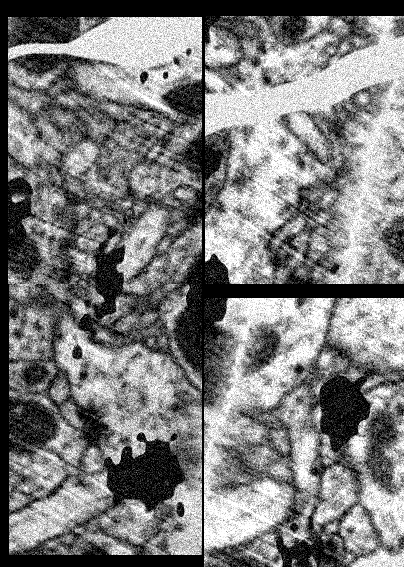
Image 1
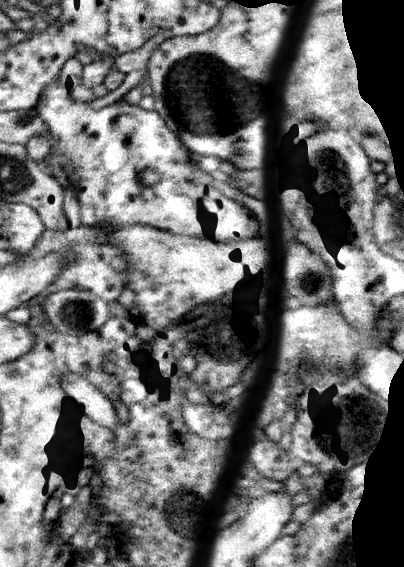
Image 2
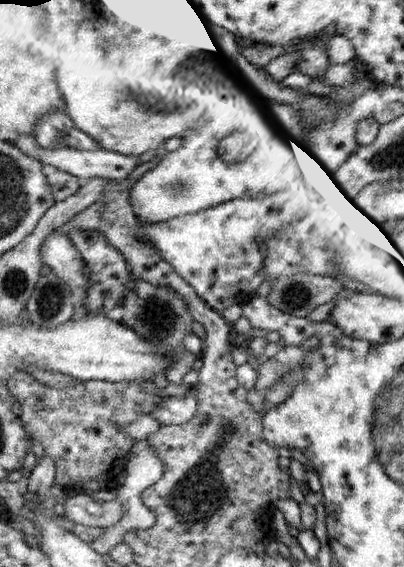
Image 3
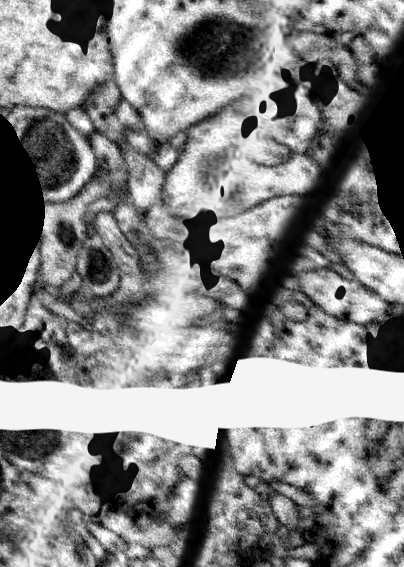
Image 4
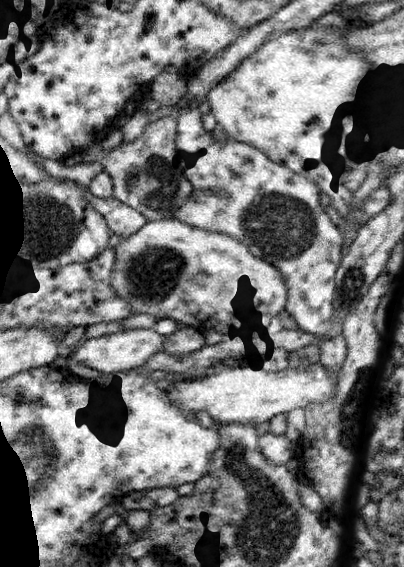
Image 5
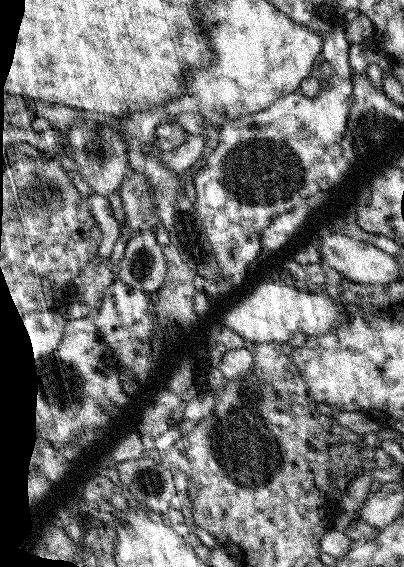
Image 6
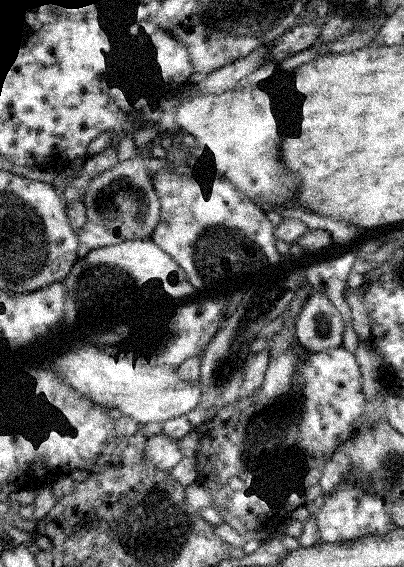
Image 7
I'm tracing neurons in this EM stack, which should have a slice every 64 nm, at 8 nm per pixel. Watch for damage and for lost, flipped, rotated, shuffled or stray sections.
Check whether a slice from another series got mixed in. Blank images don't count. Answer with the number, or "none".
none

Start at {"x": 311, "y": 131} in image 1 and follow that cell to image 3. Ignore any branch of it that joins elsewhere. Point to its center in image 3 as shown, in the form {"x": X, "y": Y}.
{"x": 217, "y": 496}

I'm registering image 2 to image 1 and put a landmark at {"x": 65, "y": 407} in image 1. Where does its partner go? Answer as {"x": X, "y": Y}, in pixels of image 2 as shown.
{"x": 45, "y": 157}

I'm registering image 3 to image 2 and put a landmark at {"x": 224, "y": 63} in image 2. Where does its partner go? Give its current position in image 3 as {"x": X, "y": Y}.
{"x": 173, "y": 65}

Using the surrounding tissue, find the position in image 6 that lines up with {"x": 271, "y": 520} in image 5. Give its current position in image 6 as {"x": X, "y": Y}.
{"x": 238, "y": 433}

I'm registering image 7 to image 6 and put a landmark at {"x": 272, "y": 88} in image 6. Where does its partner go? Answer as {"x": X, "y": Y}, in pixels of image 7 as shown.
{"x": 233, "y": 170}

